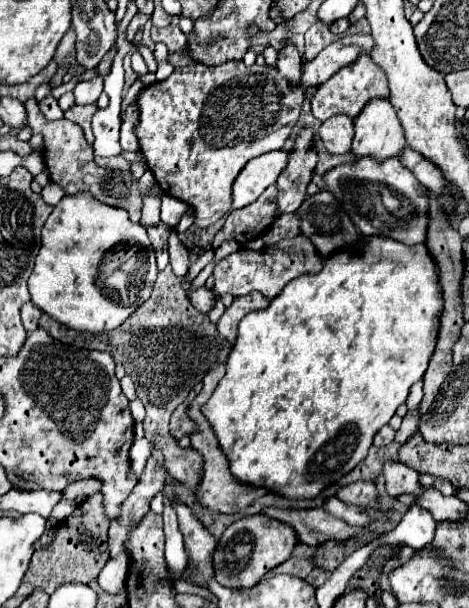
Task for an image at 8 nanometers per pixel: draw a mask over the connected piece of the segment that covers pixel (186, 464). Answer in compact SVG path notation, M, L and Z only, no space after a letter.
M157 436L155 450L161 450L165 470L177 482L183 482L187 488L195 490L195 486L199 484L199 470L203 468L203 458L199 458L193 448L179 448L177 440L169 436Z

